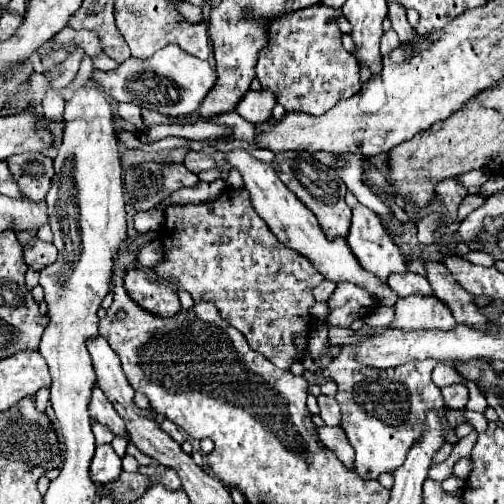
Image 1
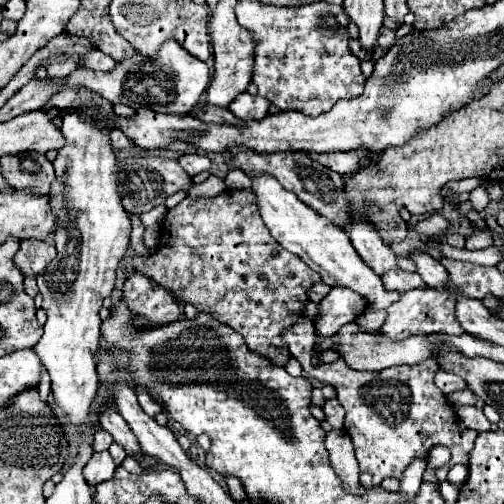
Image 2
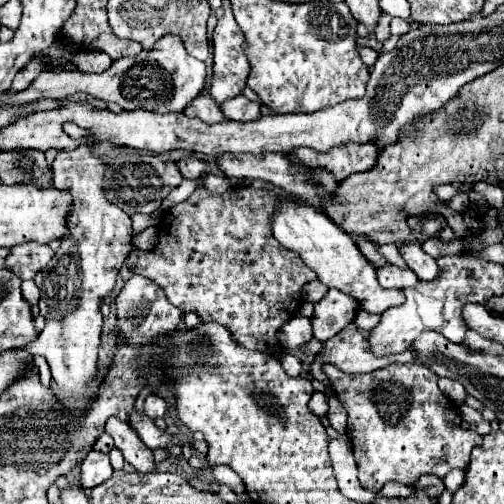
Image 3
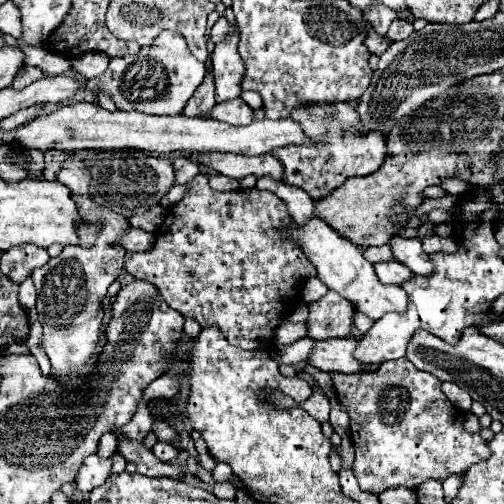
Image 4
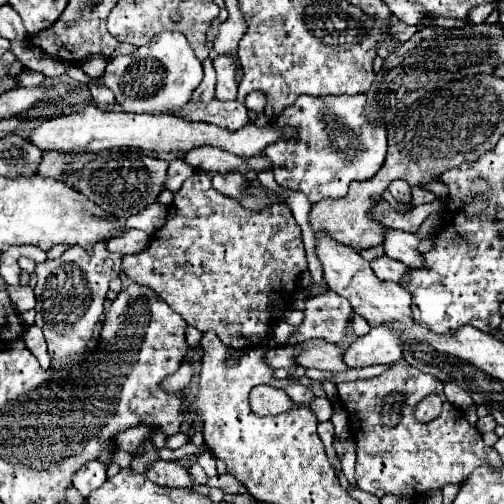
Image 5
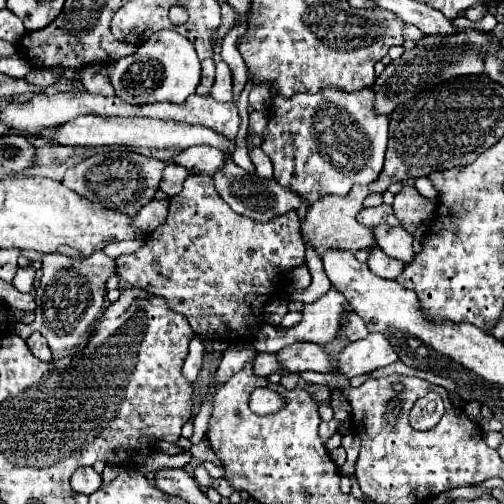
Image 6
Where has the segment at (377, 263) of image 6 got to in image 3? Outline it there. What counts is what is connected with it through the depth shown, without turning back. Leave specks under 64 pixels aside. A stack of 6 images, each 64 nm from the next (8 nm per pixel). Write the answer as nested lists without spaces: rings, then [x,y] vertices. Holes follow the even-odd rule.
[[[388,266],[388,268],[378,268],[378,282],[382,288],[412,288],[420,282],[420,278],[412,272],[412,270],[402,270],[396,266]]]

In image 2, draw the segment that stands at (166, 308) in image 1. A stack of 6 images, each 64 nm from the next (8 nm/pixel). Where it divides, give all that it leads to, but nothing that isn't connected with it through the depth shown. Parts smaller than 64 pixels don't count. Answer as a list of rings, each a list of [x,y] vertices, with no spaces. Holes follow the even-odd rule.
[[[132,272],[126,278],[122,292],[136,326],[162,326],[174,322],[182,314],[172,292],[140,272]]]

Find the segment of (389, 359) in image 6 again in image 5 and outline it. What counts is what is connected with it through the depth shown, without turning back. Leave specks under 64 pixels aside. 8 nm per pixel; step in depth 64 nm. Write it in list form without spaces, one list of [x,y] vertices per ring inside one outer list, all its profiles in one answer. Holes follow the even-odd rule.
[[[380,324],[372,328],[366,336],[358,338],[346,350],[346,364],[350,368],[360,366],[388,365],[402,358],[400,330],[390,324]]]

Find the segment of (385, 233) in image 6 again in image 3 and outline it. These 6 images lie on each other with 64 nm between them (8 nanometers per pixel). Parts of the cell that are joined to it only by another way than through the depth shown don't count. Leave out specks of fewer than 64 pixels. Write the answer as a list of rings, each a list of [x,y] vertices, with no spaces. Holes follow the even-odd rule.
[[[404,244],[400,248],[400,254],[404,256],[406,264],[410,270],[416,272],[416,276],[420,276],[420,280],[424,282],[432,282],[438,278],[440,274],[440,268],[436,264],[436,260],[432,256],[428,256],[420,244]]]

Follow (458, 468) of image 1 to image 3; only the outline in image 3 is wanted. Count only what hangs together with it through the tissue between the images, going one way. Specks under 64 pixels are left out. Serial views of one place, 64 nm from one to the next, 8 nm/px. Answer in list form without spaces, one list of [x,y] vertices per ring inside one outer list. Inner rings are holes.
[[[454,468],[454,470],[444,478],[444,486],[446,486],[450,492],[456,492],[456,490],[462,486],[462,482],[464,482],[464,474],[466,474],[466,472],[464,472],[462,468],[460,468],[460,470]]]

